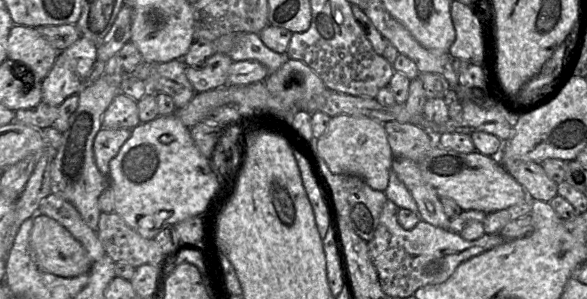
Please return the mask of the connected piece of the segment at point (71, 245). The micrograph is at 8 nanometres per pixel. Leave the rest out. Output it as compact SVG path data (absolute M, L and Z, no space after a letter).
M37 213L29 237L33 260L40 270L57 276L70 278L87 273L90 259L84 247L72 234L53 218Z

